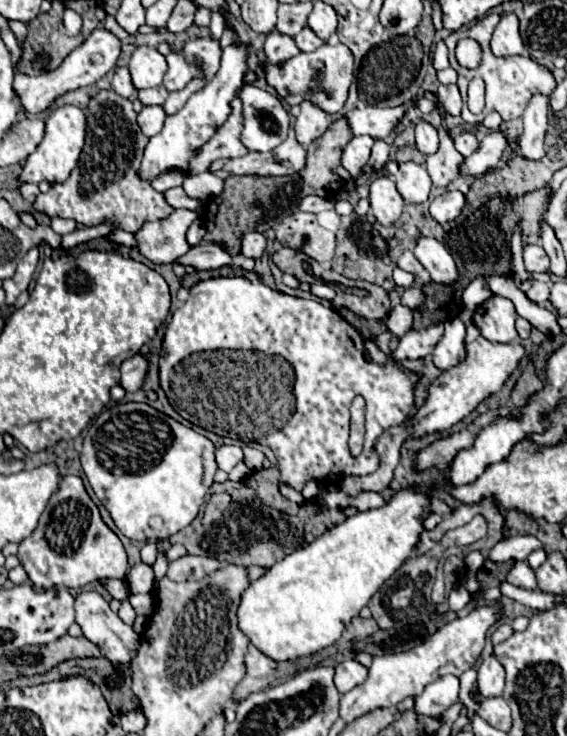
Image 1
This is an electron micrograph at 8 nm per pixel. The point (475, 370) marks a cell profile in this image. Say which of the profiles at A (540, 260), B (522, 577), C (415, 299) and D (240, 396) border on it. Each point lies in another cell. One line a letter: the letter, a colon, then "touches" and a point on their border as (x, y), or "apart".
A: apart
B: apart
C: apart
D: touches (375, 451)

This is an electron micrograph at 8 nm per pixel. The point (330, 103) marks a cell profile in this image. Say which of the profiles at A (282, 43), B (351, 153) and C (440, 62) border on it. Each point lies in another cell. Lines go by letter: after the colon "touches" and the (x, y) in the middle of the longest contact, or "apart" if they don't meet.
A: touches (284, 61)
B: apart
C: apart

